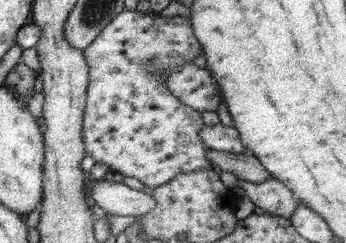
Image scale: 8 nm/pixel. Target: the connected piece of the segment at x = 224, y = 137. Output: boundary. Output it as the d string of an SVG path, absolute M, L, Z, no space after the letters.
M221 122L214 126L203 125L200 128L199 136L203 144L213 150L235 154L250 154L246 146L241 142L238 130L234 126L226 126Z

